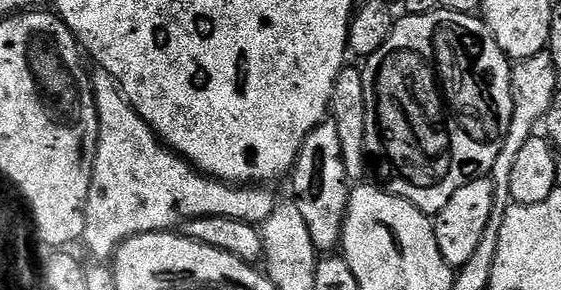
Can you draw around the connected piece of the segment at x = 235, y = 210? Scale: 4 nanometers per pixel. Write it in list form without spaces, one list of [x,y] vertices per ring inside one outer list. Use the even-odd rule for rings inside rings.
[[[92,72],[89,80],[91,93],[95,96],[99,138],[95,148],[95,161],[91,165],[89,195],[83,208],[85,231],[81,241],[82,244],[87,244],[87,249],[95,256],[92,258],[96,262],[103,263],[114,258],[119,245],[131,237],[142,233],[171,231],[195,217],[225,215],[229,219],[241,219],[252,223],[262,223],[269,219],[277,204],[277,197],[267,190],[270,188],[240,187],[207,176],[160,141],[159,136],[149,127],[149,123],[145,123],[145,119],[141,119],[141,115],[137,115],[135,108],[127,102],[122,89],[108,73]]]

